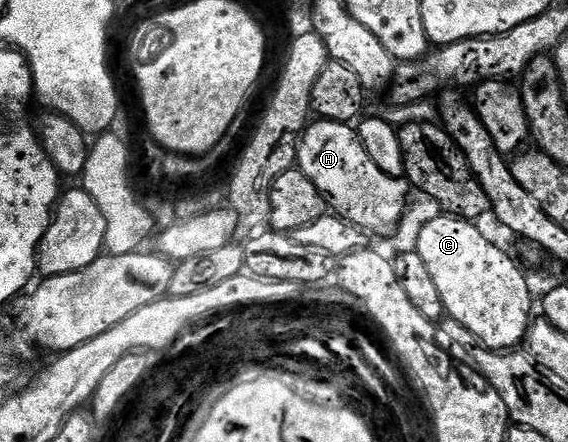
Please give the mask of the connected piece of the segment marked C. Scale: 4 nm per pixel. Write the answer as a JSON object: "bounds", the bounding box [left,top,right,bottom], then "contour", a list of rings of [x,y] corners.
{"bounds":[415,213,535,351],"contour":[[[437,213],[434,219],[429,219],[421,227],[417,235],[415,250],[439,289],[439,297],[443,301],[446,316],[477,338],[482,347],[489,347],[492,351],[512,351],[520,348],[525,342],[525,334],[529,332],[529,325],[535,318],[535,295],[529,288],[529,279],[524,275],[522,264],[513,259],[501,247],[496,247],[483,232],[476,222],[460,219],[454,215]]]}

